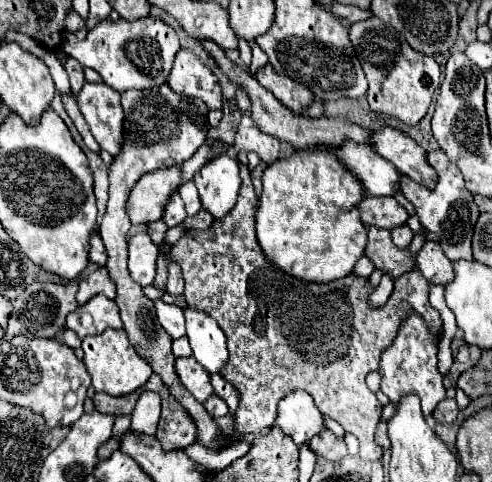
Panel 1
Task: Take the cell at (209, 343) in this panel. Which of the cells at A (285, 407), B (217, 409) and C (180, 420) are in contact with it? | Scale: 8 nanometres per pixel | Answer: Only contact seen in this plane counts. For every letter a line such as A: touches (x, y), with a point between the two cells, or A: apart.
A: apart
B: apart
C: apart

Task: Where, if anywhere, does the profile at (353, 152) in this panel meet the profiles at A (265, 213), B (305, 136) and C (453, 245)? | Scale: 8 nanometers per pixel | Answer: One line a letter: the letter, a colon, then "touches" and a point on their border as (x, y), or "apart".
A: touches (349, 170)
B: touches (350, 141)
C: touches (399, 183)

